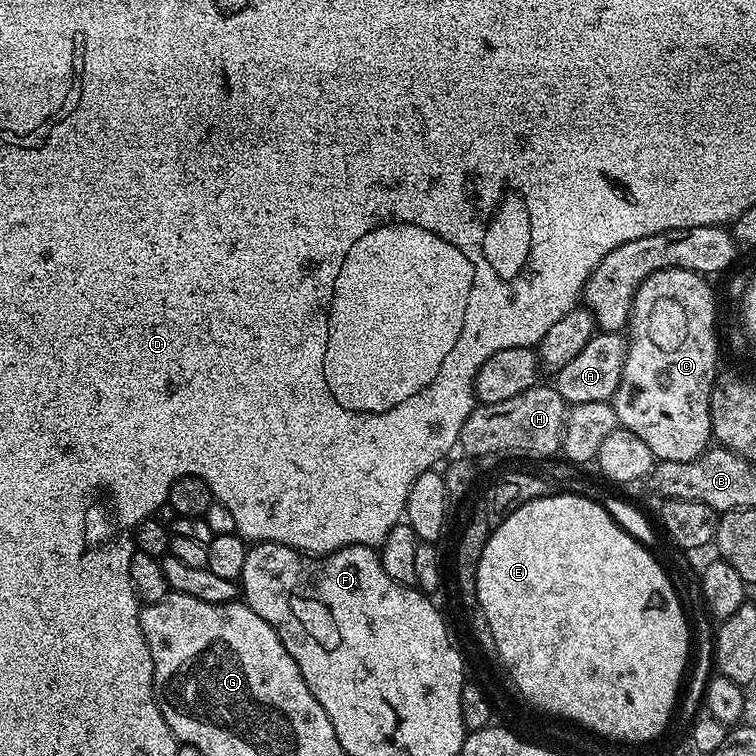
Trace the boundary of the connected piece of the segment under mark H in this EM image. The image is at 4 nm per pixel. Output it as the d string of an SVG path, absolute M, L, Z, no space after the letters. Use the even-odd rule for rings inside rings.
M538 382L530 390L522 390L522 394L514 394L514 398L506 398L506 402L480 404L462 422L459 447L465 457L492 456L495 452L525 452L528 456L552 456L561 451L564 442L564 425L568 419L569 405L566 404L558 390L551 383Z

